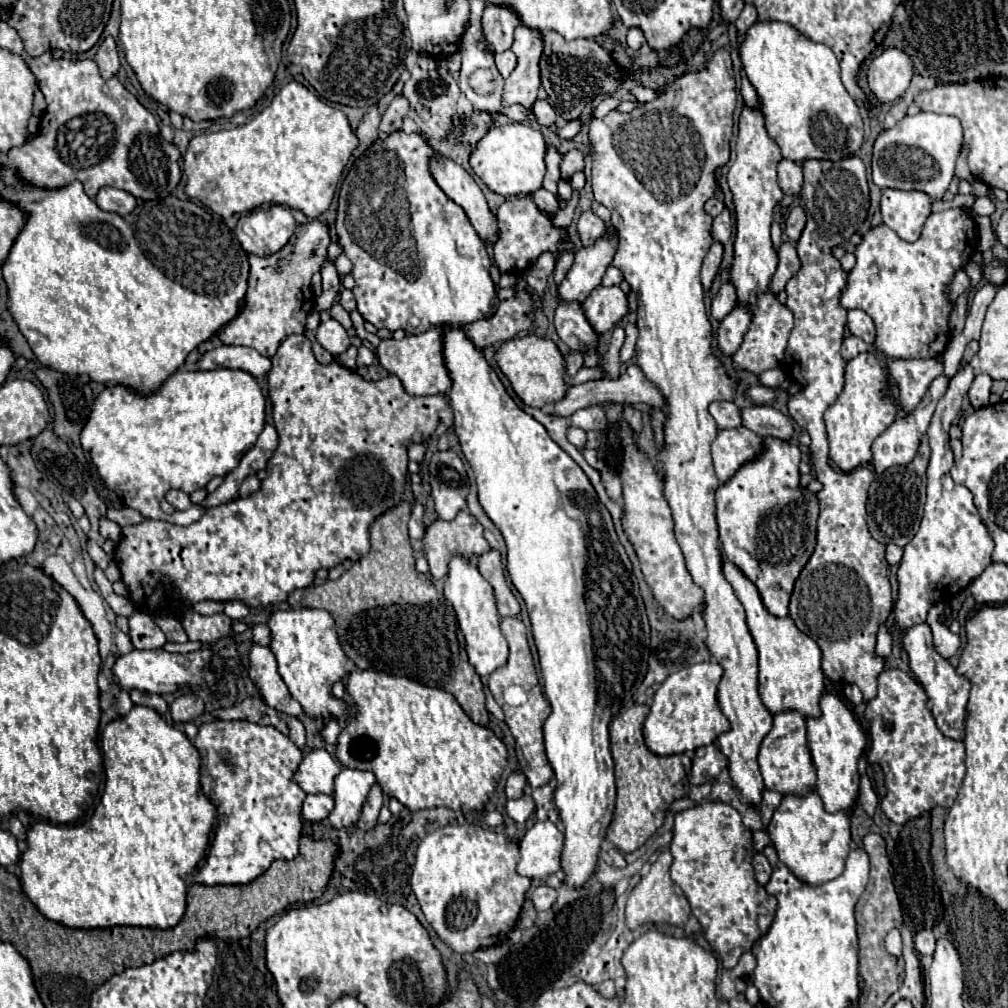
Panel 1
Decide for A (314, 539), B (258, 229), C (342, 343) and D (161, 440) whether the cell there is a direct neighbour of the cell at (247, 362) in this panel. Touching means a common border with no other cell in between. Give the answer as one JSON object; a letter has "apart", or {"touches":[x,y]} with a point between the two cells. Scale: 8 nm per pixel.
{"A":{"touches":[271,367]},"B":"apart","C":"apart","D":{"touches":[230,368]}}

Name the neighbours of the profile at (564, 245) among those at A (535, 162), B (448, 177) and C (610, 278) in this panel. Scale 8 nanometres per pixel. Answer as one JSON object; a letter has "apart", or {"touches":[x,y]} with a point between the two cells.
{"A":{"touches":[519,195]},"B":{"touches":[497,227]},"C":"apart"}

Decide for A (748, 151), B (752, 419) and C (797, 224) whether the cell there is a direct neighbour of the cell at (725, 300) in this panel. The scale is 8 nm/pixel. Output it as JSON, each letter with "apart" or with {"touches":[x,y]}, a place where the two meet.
{"A":{"touches":[735,290]},"B":"apart","C":"apart"}

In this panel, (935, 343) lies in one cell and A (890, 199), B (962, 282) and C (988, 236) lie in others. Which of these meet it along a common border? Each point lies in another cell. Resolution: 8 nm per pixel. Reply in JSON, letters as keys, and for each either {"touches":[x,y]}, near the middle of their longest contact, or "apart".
{"A":{"touches":[904,239]},"B":{"touches":[951,282]},"C":{"touches":[976,233]}}

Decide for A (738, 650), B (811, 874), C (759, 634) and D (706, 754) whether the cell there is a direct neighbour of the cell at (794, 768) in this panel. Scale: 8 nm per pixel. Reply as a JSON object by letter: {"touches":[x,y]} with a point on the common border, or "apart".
{"A":{"touches":[758,753]},"B":{"touches":[799,794]},"C":{"touches":[792,710]},"D":"apart"}

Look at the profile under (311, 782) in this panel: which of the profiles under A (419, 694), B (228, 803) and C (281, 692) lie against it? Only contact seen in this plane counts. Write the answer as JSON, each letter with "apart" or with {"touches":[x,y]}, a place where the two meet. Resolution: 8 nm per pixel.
{"A":{"touches":[338,760]},"B":{"touches":[295,780]},"C":"apart"}

